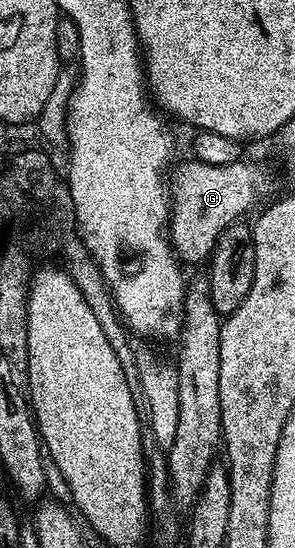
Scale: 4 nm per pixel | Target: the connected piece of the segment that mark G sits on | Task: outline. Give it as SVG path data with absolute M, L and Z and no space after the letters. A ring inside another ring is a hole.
M189 158L171 176L171 215L167 235L180 259L186 265L208 261L217 240L225 228L242 219L241 215L261 196L261 168L245 164L244 159L233 164L211 166L202 160Z

